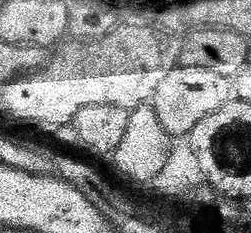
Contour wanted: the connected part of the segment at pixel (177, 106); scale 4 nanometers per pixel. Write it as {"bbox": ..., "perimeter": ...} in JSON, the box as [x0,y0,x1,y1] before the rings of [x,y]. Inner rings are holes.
{"bbox":[151,64,234,139],"perimeter":[[[183,64],[176,65],[173,70],[162,80],[162,84],[158,84],[158,92],[154,92],[151,106],[154,112],[158,112],[158,120],[162,123],[162,128],[166,128],[166,132],[172,135],[173,139],[187,139],[194,132],[194,128],[198,128],[198,124],[202,124],[202,120],[206,120],[206,116],[214,116],[214,112],[218,112],[218,108],[226,108],[228,102],[234,98],[234,82],[229,75],[222,72],[213,72],[210,68],[194,68]]]}

